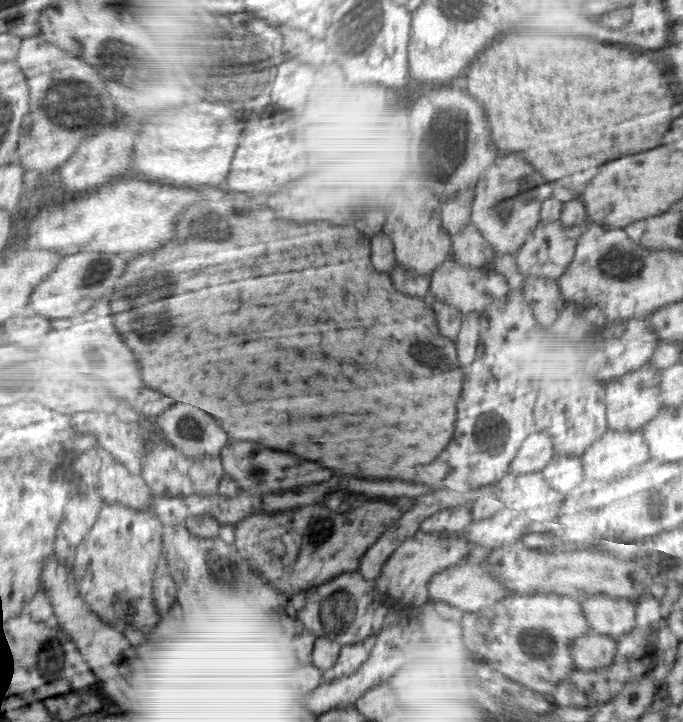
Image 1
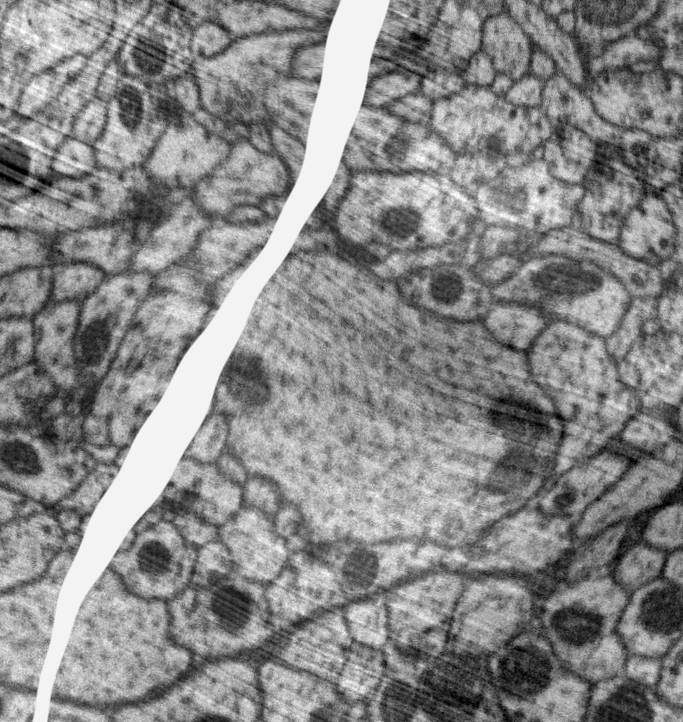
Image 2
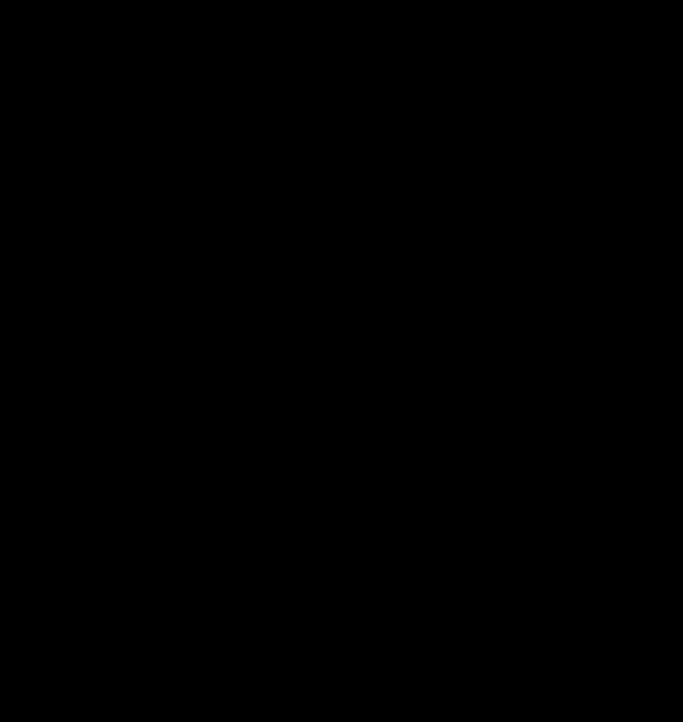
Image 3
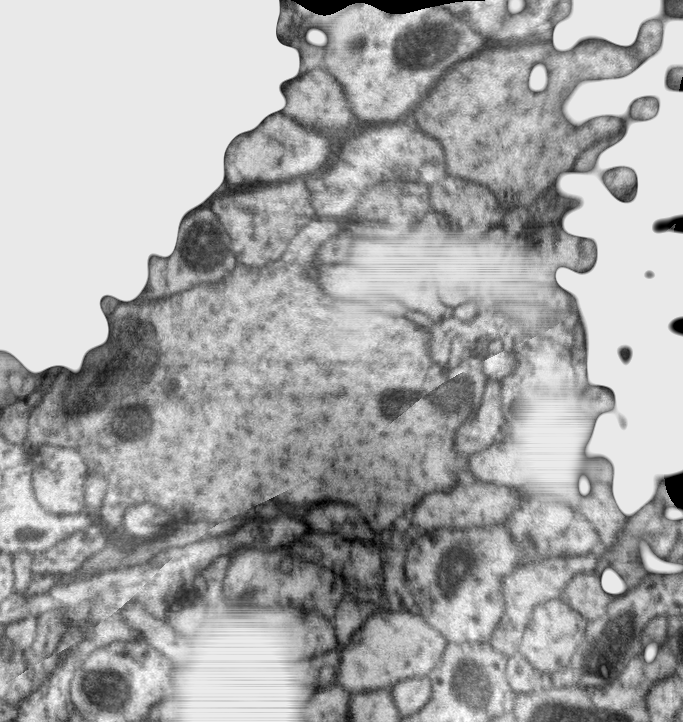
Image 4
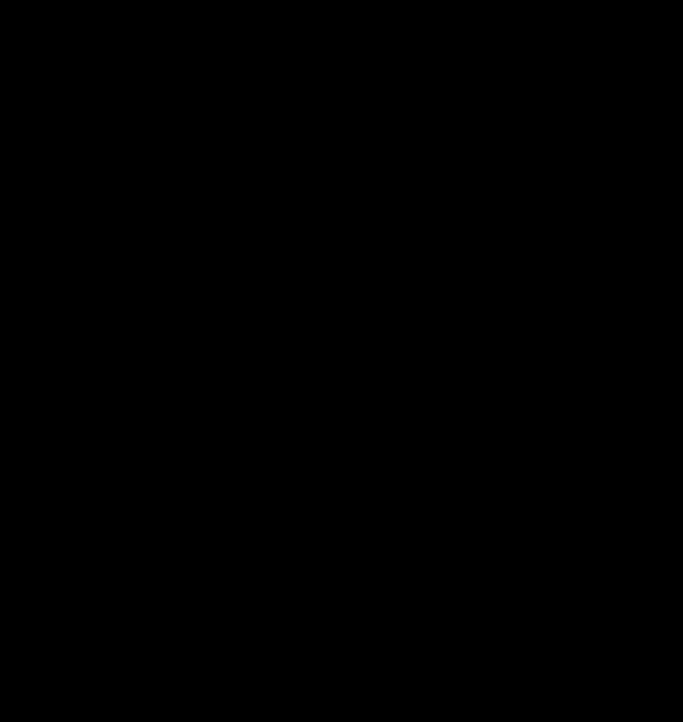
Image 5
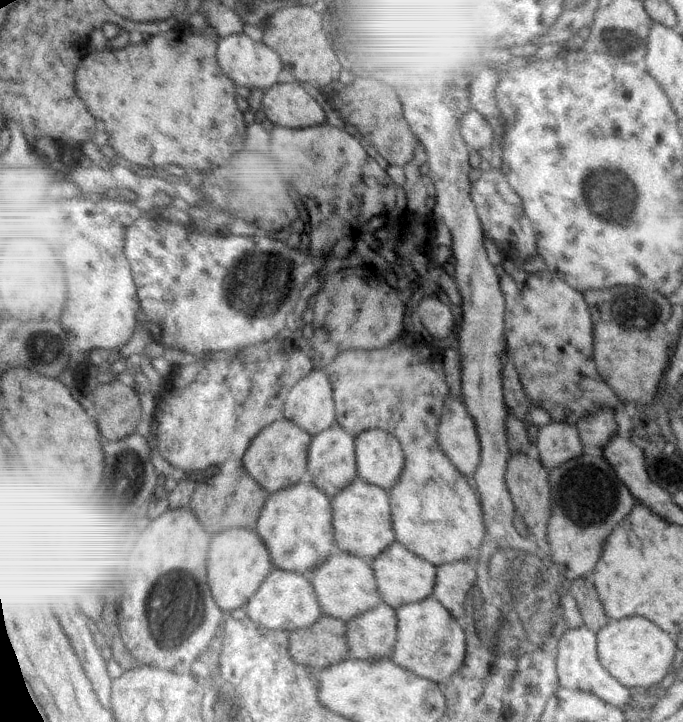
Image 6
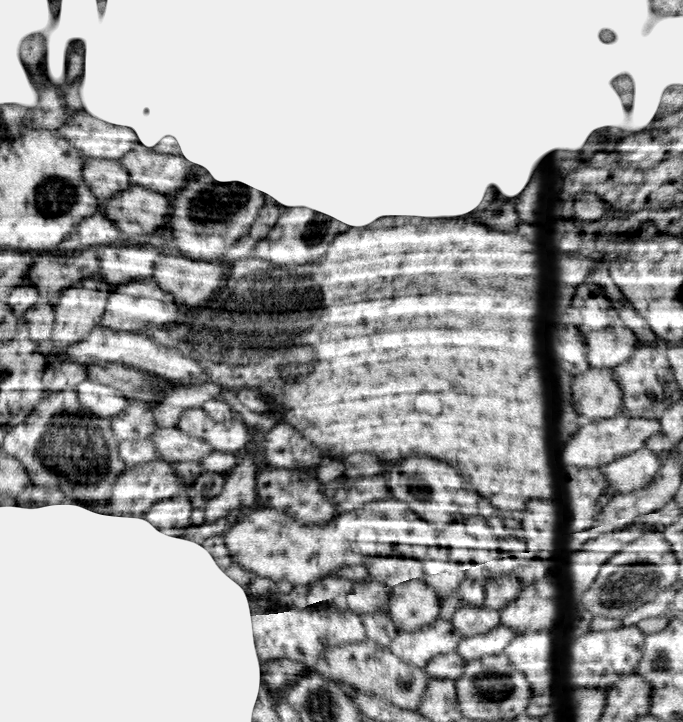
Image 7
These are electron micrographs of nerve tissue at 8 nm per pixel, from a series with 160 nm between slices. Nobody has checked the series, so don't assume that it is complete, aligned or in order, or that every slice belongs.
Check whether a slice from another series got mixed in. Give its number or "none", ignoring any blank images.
6

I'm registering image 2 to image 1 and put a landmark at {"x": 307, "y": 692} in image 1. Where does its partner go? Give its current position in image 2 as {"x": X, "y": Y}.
{"x": 452, "y": 74}

